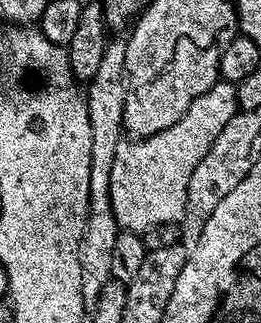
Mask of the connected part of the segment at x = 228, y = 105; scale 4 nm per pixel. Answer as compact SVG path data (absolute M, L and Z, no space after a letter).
M218 81L210 91L203 93L203 97L193 100L191 109L187 109L175 125L154 135L123 141L115 153L111 173L111 201L117 226L144 233L155 225L180 224L183 200L187 197L187 181L191 181L195 165L207 157L207 149L211 149L223 125L227 125L238 110L236 86Z

